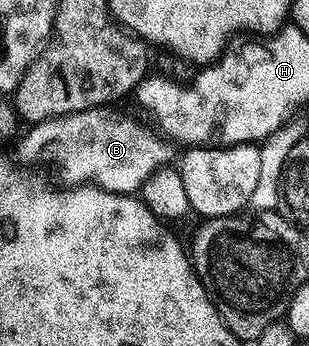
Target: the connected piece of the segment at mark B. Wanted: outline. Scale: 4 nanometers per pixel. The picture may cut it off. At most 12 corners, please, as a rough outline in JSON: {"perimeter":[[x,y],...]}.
{"perimeter":[[85,109],[30,125],[17,164],[137,194],[171,160],[153,128]]}

